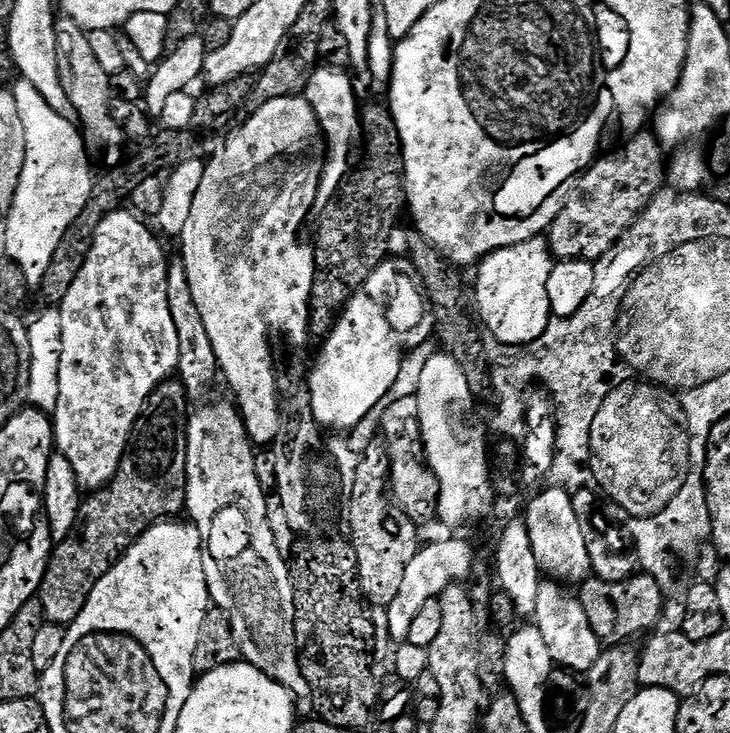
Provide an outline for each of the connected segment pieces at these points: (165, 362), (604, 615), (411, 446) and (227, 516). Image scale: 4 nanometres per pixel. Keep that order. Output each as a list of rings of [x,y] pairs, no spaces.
[[[117,210],[111,212],[106,218],[102,218],[102,222],[98,226],[98,230],[94,234],[94,246],[89,250],[88,256],[84,258],[84,265],[81,272],[77,274],[70,292],[66,295],[64,301],[58,305],[58,314],[62,318],[62,354],[58,362],[58,402],[56,403],[56,410],[54,413],[54,448],[59,455],[66,458],[66,462],[70,462],[70,466],[74,466],[74,478],[80,483],[81,489],[84,490],[99,490],[105,488],[114,478],[114,474],[118,470],[118,466],[124,457],[124,451],[128,449],[128,441],[132,439],[132,431],[136,425],[136,419],[142,414],[144,404],[150,398],[150,394],[154,394],[154,390],[162,383],[163,380],[169,379],[178,369],[178,329],[174,326],[174,317],[170,315],[170,302],[166,300],[166,278],[168,277],[168,265],[170,263],[169,257],[164,257],[164,248],[156,241],[157,233],[147,228],[145,221],[139,215],[133,214],[131,211]]]
[[[637,574],[622,582],[602,582],[589,578],[579,585],[578,599],[586,618],[590,618],[590,630],[600,639],[601,645],[627,645],[643,632],[651,633],[664,614],[664,598],[655,577]]]
[[[415,396],[398,398],[385,407],[382,421],[382,440],[388,445],[388,457],[392,460],[390,473],[390,495],[406,518],[413,520],[418,526],[424,526],[438,516],[440,487],[438,478],[430,470],[426,450],[422,442],[422,430],[418,422],[418,402]]]
[[[209,399],[207,402],[209,404],[204,404],[201,408],[193,407],[191,409],[190,415],[188,417],[188,429],[186,430],[186,446],[188,449],[186,450],[186,478],[188,479],[188,489],[186,490],[186,512],[187,515],[196,516],[199,512],[220,512],[216,517],[213,518],[212,521],[208,524],[208,532],[206,528],[206,535],[202,540],[202,547],[204,550],[204,573],[206,574],[206,586],[208,587],[208,598],[209,601],[219,611],[223,612],[225,616],[227,616],[228,621],[230,622],[230,626],[232,627],[232,633],[234,634],[234,638],[236,639],[236,645],[240,648],[240,655],[242,657],[243,663],[252,664],[258,670],[262,670],[262,674],[266,674],[270,678],[274,678],[274,682],[278,682],[282,687],[287,688],[289,692],[292,693],[293,697],[301,698],[300,696],[307,697],[309,695],[308,683],[306,682],[306,678],[302,678],[302,670],[300,669],[300,655],[296,652],[296,603],[294,602],[294,586],[292,585],[292,574],[290,571],[289,561],[286,559],[284,561],[284,556],[280,553],[280,544],[276,541],[276,532],[272,529],[272,524],[268,521],[268,500],[264,497],[264,488],[260,485],[260,476],[256,473],[256,456],[252,451],[254,451],[254,445],[251,440],[248,439],[248,431],[246,430],[246,426],[244,425],[244,420],[240,416],[240,410],[236,407],[235,403],[231,399],[228,400],[212,400]]]

